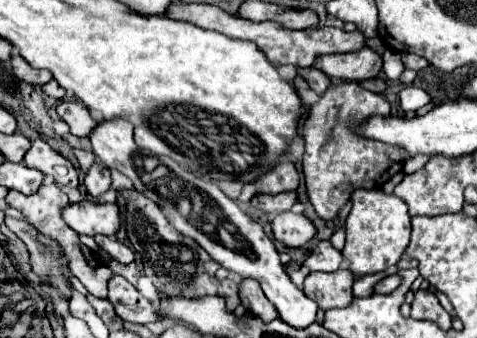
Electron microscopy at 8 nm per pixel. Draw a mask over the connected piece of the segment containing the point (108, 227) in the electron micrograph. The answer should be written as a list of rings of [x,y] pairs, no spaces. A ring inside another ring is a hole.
[[[82,200],[68,204],[62,210],[64,222],[78,234],[114,236],[120,228],[120,210],[116,204],[100,204],[96,200]]]

